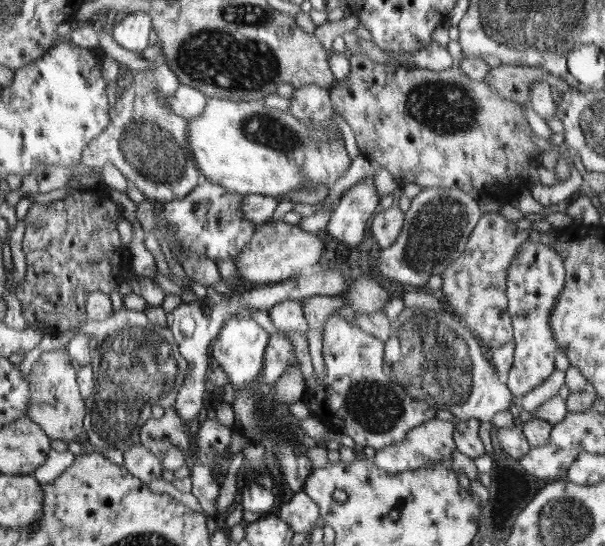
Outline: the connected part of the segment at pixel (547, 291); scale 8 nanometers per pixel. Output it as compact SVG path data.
M526 240L512 259L506 275L508 312L514 331L514 359L506 379L511 393L520 399L538 387L556 371L555 353L558 345L550 328L550 313L565 283L566 269L563 258L539 240Z

